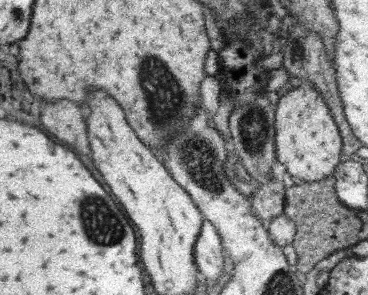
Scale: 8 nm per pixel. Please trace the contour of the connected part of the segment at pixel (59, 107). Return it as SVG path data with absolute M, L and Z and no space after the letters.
M49 101L41 107L39 121L53 137L73 145L77 151L89 155L85 139L85 121L81 109L71 101Z

